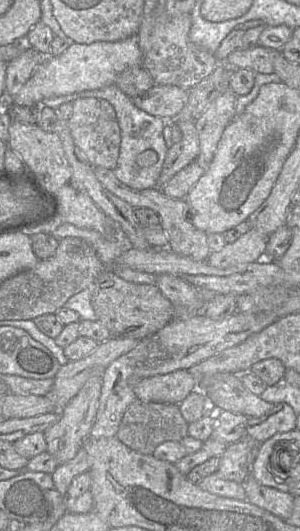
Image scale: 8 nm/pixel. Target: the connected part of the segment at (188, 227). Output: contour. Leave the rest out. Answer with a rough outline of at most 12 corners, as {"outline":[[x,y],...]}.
{"outline":[[94,167],[105,188],[132,207],[150,208],[174,253],[207,261],[207,233],[184,199],[161,189],[135,190],[111,169]]}

